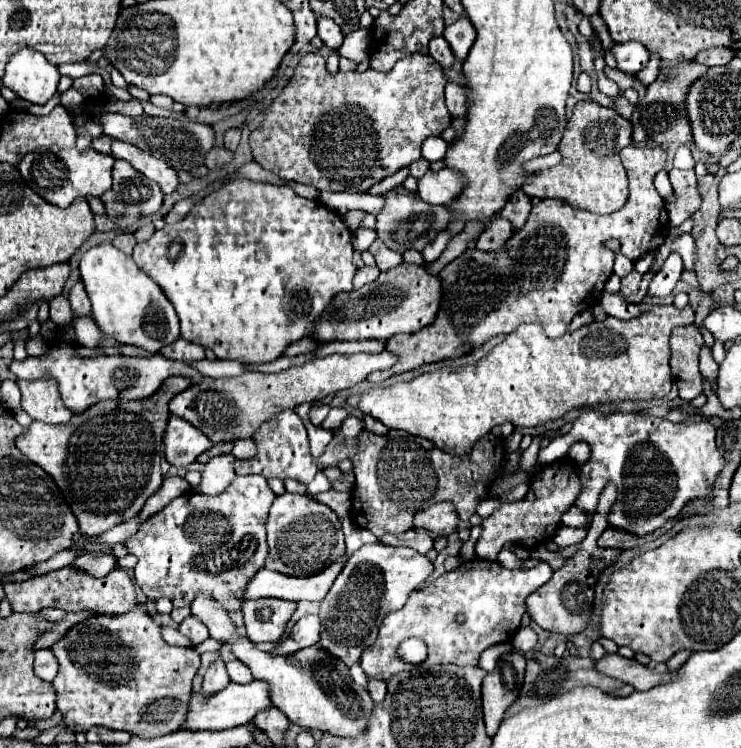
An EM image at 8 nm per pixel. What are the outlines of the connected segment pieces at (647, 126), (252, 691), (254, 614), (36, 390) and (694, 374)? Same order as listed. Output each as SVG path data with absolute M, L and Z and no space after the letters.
M684 63L678 65L676 69L662 69L666 79L656 79L654 83L648 85L646 95L640 99L638 109L632 113L632 141L642 143L642 141L654 141L658 145L686 145L692 141L692 129L688 123L688 115L684 109L684 95L686 89L692 81L702 77L706 73L706 65L698 63Z
M252 681L252 683L246 683L246 685L230 683L226 689L212 693L212 695L192 691L192 697L188 699L186 721L184 721L182 729L188 729L188 731L232 729L232 727L238 727L238 725L246 725L248 721L254 719L254 715L260 709L266 709L270 705L272 705L272 701L270 701L270 695L268 695L268 685L264 681Z
M256 599L242 605L248 639L254 643L278 641L296 611L296 603L284 599Z
M42 377L36 381L16 379L16 385L22 391L22 409L36 421L42 423L68 423L72 411L64 405L56 379Z
M676 327L670 337L670 367L682 399L694 399L702 393L702 375L698 371L698 353L704 339L698 327Z

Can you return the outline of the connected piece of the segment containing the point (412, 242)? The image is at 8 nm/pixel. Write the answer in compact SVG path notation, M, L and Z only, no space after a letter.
M396 187L386 195L386 205L384 209L380 211L380 215L376 217L378 223L376 223L376 231L378 231L378 237L390 247L390 249L396 249L400 253L404 253L406 249L416 249L416 251L422 251L428 243L432 243L436 239L436 235L440 231L444 231L452 219L452 211L444 205L430 205L426 201L420 199L418 193L410 193L408 189L404 187Z

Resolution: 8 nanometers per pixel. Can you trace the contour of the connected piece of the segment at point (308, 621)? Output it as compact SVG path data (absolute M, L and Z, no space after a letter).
M304 615L296 621L290 637L284 641L284 645L280 645L276 651L272 651L274 655L290 655L290 653L296 653L298 649L304 649L304 647L310 647L314 643L320 641L320 633L322 633L322 621L320 621L320 615Z

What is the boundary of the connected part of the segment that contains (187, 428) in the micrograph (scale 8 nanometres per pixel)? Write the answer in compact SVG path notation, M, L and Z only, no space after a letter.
M170 417L164 433L164 443L166 461L174 467L186 467L194 463L200 453L212 447L212 441L204 433L200 433L200 429L192 427L180 417Z

